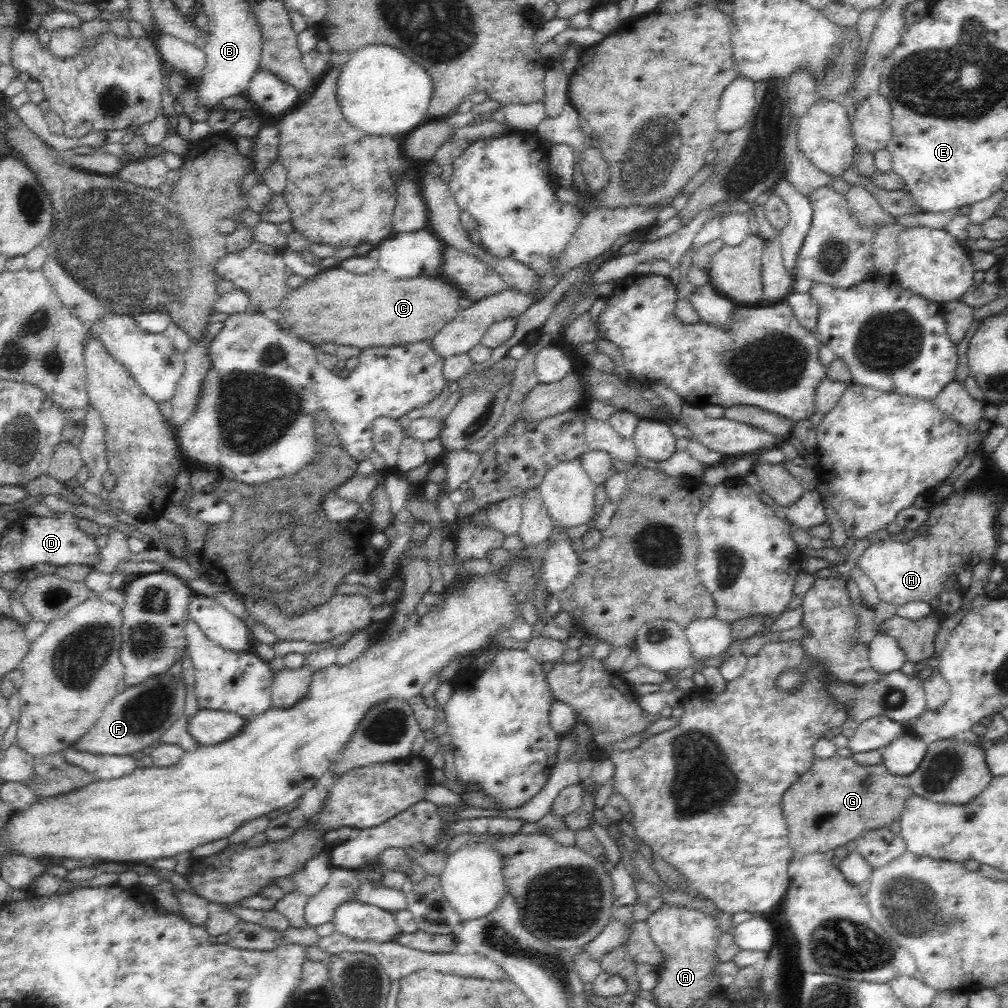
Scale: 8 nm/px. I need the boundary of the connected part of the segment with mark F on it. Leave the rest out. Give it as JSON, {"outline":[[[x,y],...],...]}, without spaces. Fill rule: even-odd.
{"outline":[[[169,670],[158,674],[153,674],[143,680],[140,684],[127,686],[123,692],[116,693],[105,709],[100,713],[98,720],[94,726],[83,734],[74,744],[77,750],[83,752],[92,752],[100,755],[132,755],[132,752],[142,751],[143,748],[153,746],[156,741],[160,741],[162,734],[166,732],[174,724],[174,722],[182,718],[184,710],[186,710],[186,683],[181,679],[175,679],[174,674]]]}

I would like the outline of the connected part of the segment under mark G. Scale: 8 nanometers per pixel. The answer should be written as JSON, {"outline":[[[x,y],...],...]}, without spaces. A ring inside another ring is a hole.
{"outline":[[[840,755],[828,759],[816,759],[810,768],[810,771],[807,774],[804,774],[799,782],[790,786],[790,789],[782,798],[784,819],[786,820],[788,832],[790,833],[790,836],[788,837],[790,837],[790,845],[792,845],[792,849],[794,849],[792,860],[800,860],[805,857],[807,853],[825,853],[827,850],[835,850],[838,847],[844,846],[844,844],[848,844],[848,842],[852,842],[852,840],[855,841],[862,832],[874,831],[887,827],[890,828],[895,822],[900,822],[902,814],[906,809],[906,802],[908,802],[912,796],[914,795],[908,785],[907,776],[895,776],[890,774],[886,769],[886,766],[882,763],[872,766],[860,766],[856,764],[852,758],[842,758]]]}

